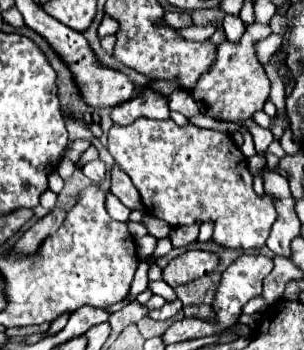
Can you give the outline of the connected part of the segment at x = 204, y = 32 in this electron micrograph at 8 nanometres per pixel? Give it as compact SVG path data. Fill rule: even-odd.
M189 26L189 28L179 28L177 30L179 36L183 36L185 40L193 40L193 42L205 42L211 38L211 34L215 32L213 26Z

